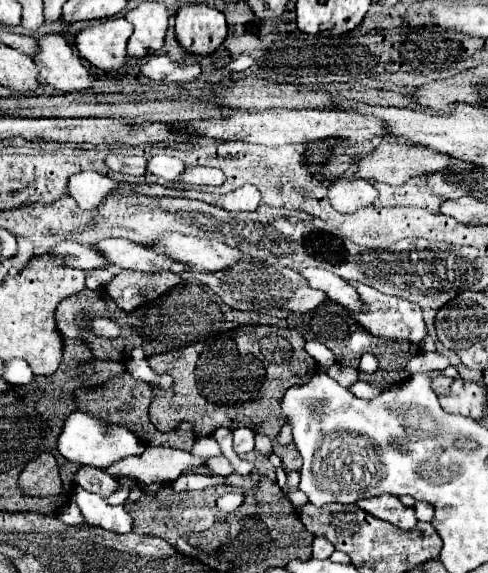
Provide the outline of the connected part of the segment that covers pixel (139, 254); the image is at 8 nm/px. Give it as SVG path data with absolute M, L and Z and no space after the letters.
M114 238L114 240L100 240L96 248L104 254L106 260L110 260L112 266L118 268L134 268L134 270L144 270L144 272L176 272L174 264L176 260L154 252L154 248L144 246L144 244L134 244L130 240Z

